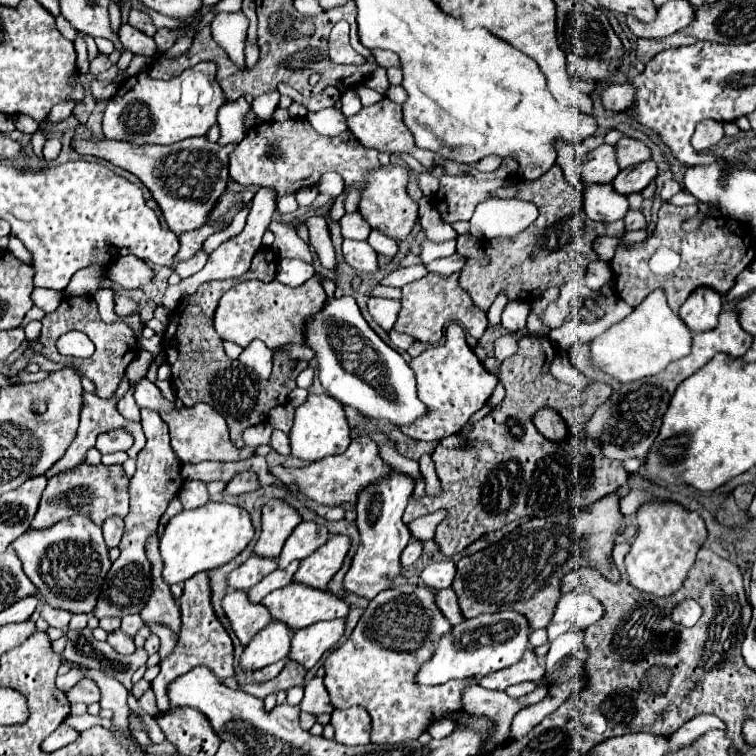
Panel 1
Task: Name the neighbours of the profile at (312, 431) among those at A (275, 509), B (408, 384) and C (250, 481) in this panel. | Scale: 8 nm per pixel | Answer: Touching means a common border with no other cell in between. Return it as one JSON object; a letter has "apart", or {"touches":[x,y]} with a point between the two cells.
{"A":"apart","B":{"touches":[333,397]},"C":"apart"}

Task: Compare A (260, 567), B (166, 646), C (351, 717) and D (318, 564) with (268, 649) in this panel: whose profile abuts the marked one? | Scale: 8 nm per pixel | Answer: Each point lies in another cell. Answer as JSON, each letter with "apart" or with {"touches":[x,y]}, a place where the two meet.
{"A":"apart","B":"apart","C":"apart","D":"apart"}

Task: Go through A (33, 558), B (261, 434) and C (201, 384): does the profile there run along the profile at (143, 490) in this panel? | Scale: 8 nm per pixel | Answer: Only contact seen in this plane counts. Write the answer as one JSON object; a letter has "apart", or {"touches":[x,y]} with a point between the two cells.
{"A":{"touches":[101,589]},"B":{"touches":[169,437]},"C":"apart"}

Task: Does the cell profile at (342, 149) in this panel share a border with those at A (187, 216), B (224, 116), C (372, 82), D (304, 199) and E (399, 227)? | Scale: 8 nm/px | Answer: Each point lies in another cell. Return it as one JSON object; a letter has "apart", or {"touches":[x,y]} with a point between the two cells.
{"A":{"touches":[228,161]},"B":{"touches":[243,138]},"C":"apart","D":{"touches":[304,187]},"E":{"touches":[363,186]}}

